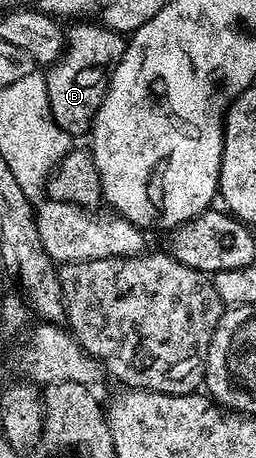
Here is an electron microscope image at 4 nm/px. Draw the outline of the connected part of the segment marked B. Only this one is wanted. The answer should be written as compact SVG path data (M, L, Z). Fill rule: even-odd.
M91 19L81 20L73 25L76 26L67 30L64 52L57 61L47 66L44 73L46 95L50 99L50 111L54 123L58 123L58 127L62 127L62 131L66 131L69 135L87 134L91 130L98 107L104 102L104 96L108 93L108 81L112 77L112 72L116 70L116 65L122 59L126 44L125 34L116 33Z

